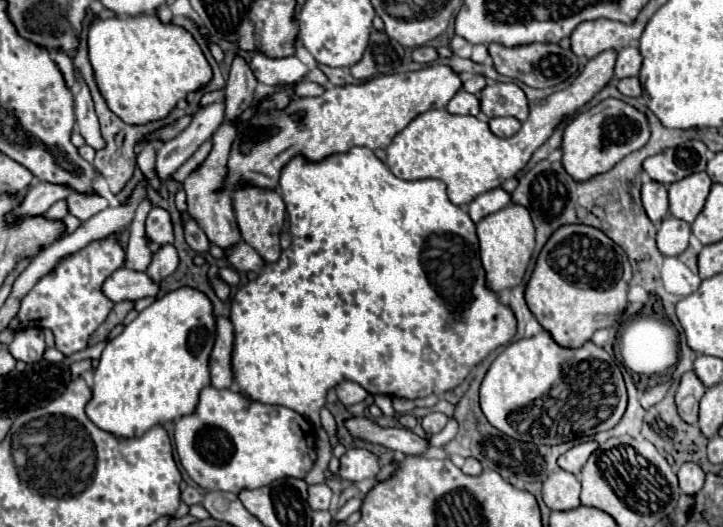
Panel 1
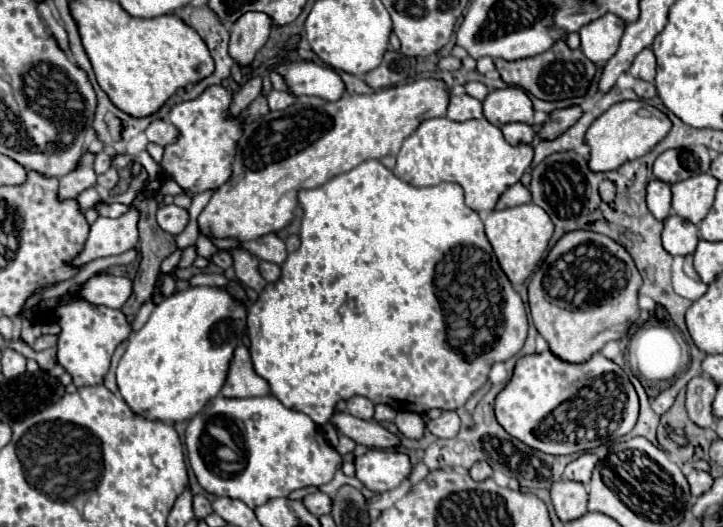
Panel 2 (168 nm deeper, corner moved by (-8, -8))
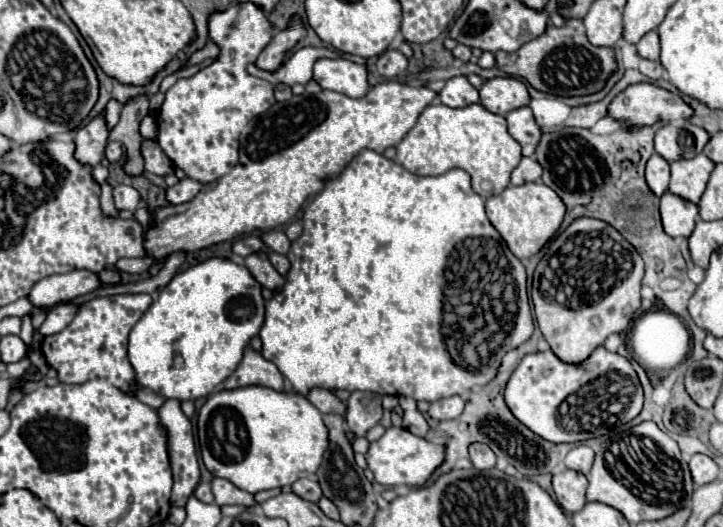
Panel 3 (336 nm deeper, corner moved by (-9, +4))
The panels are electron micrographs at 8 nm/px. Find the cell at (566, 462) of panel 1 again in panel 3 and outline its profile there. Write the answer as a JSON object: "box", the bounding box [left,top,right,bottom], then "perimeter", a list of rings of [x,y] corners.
{"box":[564,444,594,474],"perimeter":[[[580,444],[576,448],[572,448],[564,460],[566,468],[570,470],[576,470],[576,472],[582,472],[582,474],[588,474],[590,468],[592,468],[592,462],[594,462],[594,450]]]}

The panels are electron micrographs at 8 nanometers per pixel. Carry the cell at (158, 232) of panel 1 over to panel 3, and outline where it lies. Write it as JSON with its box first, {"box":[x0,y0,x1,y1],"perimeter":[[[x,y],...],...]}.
{"box":[166,176,202,204],"perimeter":[[[186,176],[186,178],[180,180],[176,186],[168,188],[168,190],[166,190],[166,196],[168,196],[168,202],[170,202],[170,204],[182,204],[182,202],[192,200],[200,190],[202,190],[202,182],[190,180],[190,178]]]}

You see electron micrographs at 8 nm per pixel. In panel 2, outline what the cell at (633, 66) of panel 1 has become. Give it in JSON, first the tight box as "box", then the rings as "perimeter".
{"box":[629,48,655,82],"perimeter":[[[645,48],[643,52],[639,52],[629,68],[629,74],[633,78],[641,78],[645,82],[653,82],[655,78],[655,56],[651,52],[651,48]]]}

